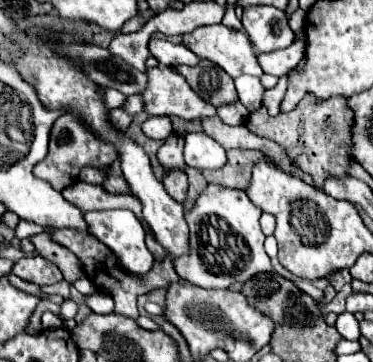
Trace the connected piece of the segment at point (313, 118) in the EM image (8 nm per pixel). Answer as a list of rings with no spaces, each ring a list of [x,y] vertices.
[[[306,95],[294,111],[280,113],[276,117],[270,117],[266,113],[266,107],[260,107],[254,115],[248,117],[246,127],[258,137],[266,137],[282,145],[292,157],[292,161],[302,171],[308,171],[316,183],[322,183],[330,175],[346,175],[348,163],[352,161],[348,155],[352,147],[352,111],[348,109],[344,97],[318,101],[316,97]]]

